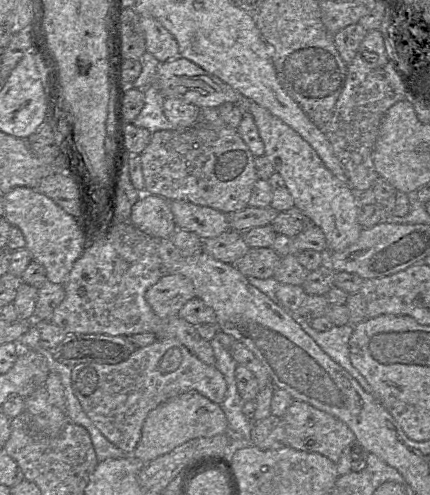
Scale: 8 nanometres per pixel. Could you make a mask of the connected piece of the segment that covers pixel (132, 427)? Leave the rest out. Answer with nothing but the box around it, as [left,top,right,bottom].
[72,338,227,454]

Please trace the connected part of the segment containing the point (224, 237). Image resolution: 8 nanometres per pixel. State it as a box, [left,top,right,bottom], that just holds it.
[202,230,250,264]

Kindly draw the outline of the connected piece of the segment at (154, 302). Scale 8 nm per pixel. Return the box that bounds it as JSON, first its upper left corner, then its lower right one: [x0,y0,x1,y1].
[145,274,195,318]

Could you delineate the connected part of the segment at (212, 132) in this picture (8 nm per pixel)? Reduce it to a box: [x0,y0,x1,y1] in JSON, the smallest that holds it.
[140,107,259,213]

